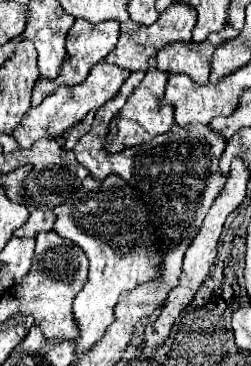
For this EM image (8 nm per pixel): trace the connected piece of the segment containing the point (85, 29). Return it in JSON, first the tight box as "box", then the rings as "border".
{"box":[32,18,120,106],"border":[[[76,18],[74,26],[70,28],[68,32],[68,38],[66,38],[66,50],[68,50],[68,56],[64,60],[64,66],[62,66],[62,74],[56,78],[56,80],[44,80],[40,78],[36,82],[36,88],[32,92],[32,106],[38,106],[48,94],[52,94],[58,86],[62,84],[80,84],[84,80],[84,76],[90,72],[90,68],[96,64],[96,62],[102,62],[108,52],[116,46],[116,40],[118,40],[118,32],[120,32],[120,22],[118,20],[106,20],[106,22],[98,22],[98,24],[92,24],[88,20],[82,20],[82,18]]]}

